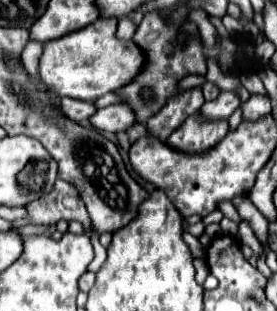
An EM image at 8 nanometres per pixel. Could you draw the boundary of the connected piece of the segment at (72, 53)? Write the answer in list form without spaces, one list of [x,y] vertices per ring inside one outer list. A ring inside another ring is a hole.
[[[98,19],[80,31],[44,43],[44,53],[40,57],[44,83],[60,97],[82,101],[96,101],[102,95],[132,83],[134,77],[138,77],[138,71],[144,69],[144,53],[134,41],[122,41],[116,37],[117,24],[117,19]]]

